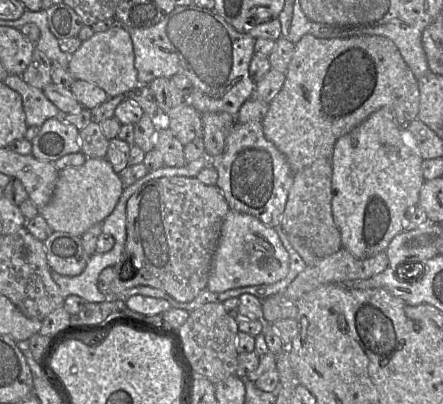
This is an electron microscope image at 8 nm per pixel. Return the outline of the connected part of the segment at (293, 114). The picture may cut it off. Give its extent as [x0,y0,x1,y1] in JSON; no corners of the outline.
[262,35,421,173]

